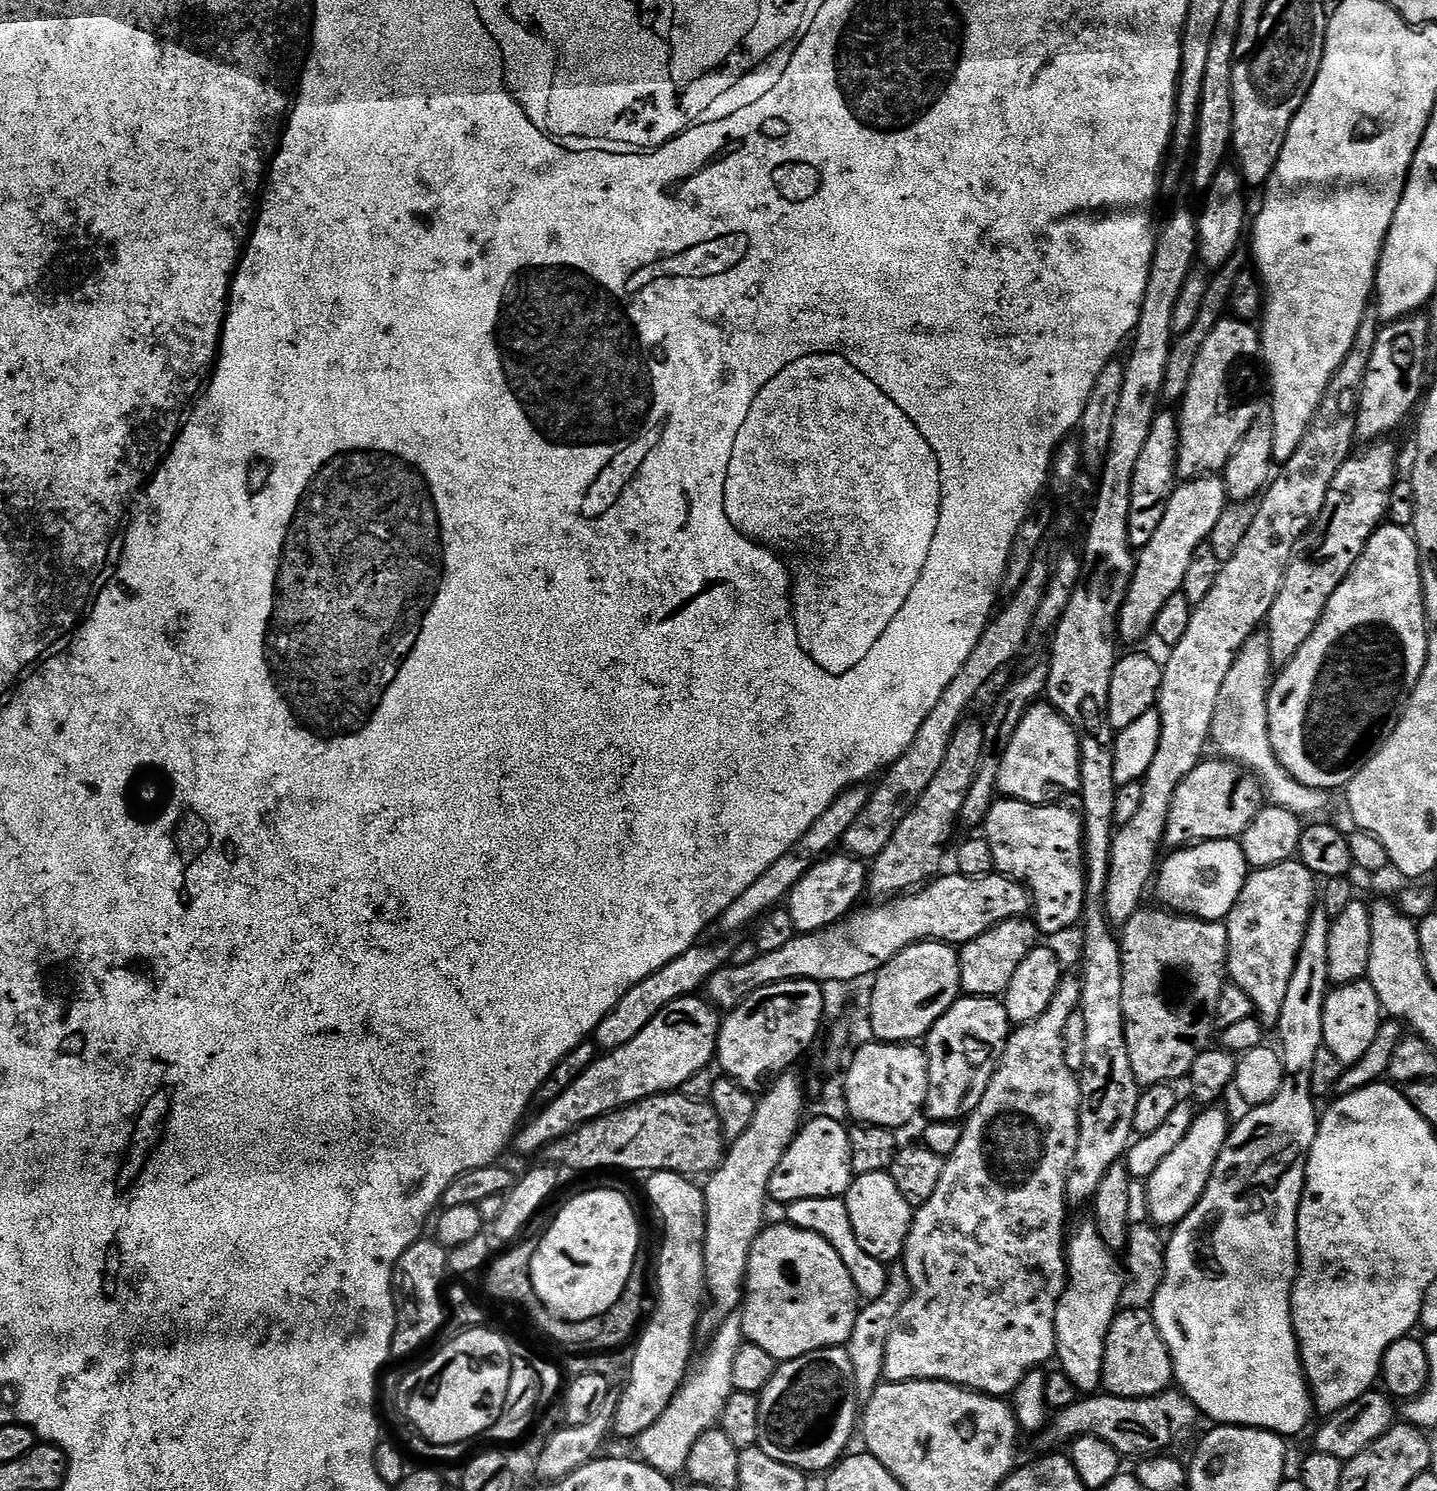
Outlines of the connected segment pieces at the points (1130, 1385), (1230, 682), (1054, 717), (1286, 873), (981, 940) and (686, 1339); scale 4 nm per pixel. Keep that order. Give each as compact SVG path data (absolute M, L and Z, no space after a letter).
M1125 1307L1117 1311L1106 1334L1102 1374L1103 1391L1110 1396L1150 1398L1159 1392L1169 1391L1174 1380L1172 1356L1148 1308Z
M1257 634L1243 644L1230 668L1215 703L1214 722L1211 724L1211 743L1225 759L1243 765L1259 778L1267 799L1277 808L1290 810L1295 816L1307 818L1320 812L1328 804L1329 793L1319 788L1302 786L1278 762L1273 754L1268 728L1268 689L1272 680L1272 659L1267 635Z
M1037 702L1022 718L1012 740L1007 741L1000 756L1000 773L996 787L1001 797L1021 800L1027 804L1049 803L1059 792L1079 793L1080 790L1080 737L1075 728L1047 702Z
M1293 858L1278 866L1258 868L1249 871L1244 878L1244 885L1238 894L1238 902L1226 917L1228 930L1228 974L1227 979L1246 990L1250 997L1255 1015L1265 1029L1272 1030L1280 1023L1282 1002L1286 1002L1286 990L1293 987L1292 975L1296 972L1296 959L1301 959L1302 949L1306 944L1308 923L1313 908L1318 904L1318 880L1311 870L1299 859Z
M1035 919L1007 920L986 930L986 934L978 934L978 938L963 945L959 949L960 986L963 995L1003 997L1026 954L1037 947L1036 936L1038 937L1038 929Z
M653 1172L647 1180L648 1200L656 1207L664 1223L664 1245L660 1248L660 1261L656 1264L656 1284L660 1293L656 1296L652 1317L650 1312L632 1348L632 1365L628 1367L623 1381L624 1392L619 1393L620 1401L612 1419L612 1432L624 1440L631 1436L632 1439L638 1438L650 1430L650 1426L666 1414L670 1402L688 1379L693 1367L692 1347L696 1344L702 1319L700 1303L706 1300L704 1189L695 1179L677 1172Z

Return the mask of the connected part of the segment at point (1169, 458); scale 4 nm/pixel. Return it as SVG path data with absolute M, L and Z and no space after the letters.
M1167 410L1156 413L1150 426L1150 438L1146 438L1146 446L1142 446L1142 454L1138 457L1138 466L1134 466L1134 486L1130 494L1130 542L1133 549L1145 548L1154 538L1154 530L1158 530L1162 518L1166 514L1166 506L1170 502L1172 492L1178 487L1176 470L1176 451L1178 450L1178 434L1180 426L1175 415Z

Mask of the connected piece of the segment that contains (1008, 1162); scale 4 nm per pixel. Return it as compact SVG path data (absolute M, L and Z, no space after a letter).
M1065 975L1060 981L1060 985L1054 994L1054 998L1050 1002L1050 1006L1046 1006L1046 1010L1042 1010L1042 1014L1038 1018L1034 1018L1028 1024L1019 1025L1019 1027L1009 1035L1006 1046L1004 1047L1004 1053L1000 1059L1000 1065L996 1068L996 1073L990 1078L990 1086L986 1086L986 1094L982 1094L982 1102L978 1102L978 1106L975 1110L963 1121L962 1138L958 1138L958 1146L954 1146L954 1154L947 1157L944 1161L942 1182L938 1182L938 1190L934 1190L934 1195L931 1196L930 1202L926 1202L922 1207L915 1209L912 1217L912 1229L908 1235L908 1241L904 1247L904 1255L902 1257L902 1267L908 1276L908 1295L904 1297L904 1305L900 1311L900 1317L896 1319L896 1324L892 1327L890 1338L886 1342L884 1380L889 1384L910 1382L911 1380L941 1380L942 1382L956 1384L959 1388L970 1388L973 1392L982 1392L986 1396L1008 1398L1015 1393L1018 1385L1026 1378L1026 1374L1043 1369L1045 1367L1043 1364L1046 1363L1048 1359L1051 1361L1056 1355L1056 1308L1060 1305L1060 1296L1064 1293L1064 1286L1066 1283L1066 1231L1064 1232L1066 1182L1068 1181L1068 1172L1072 1168L1074 1150L1078 1146L1078 1130L1080 1129L1080 1077L1077 1073L1070 1070L1070 1066L1066 1066L1064 1031L1066 1030L1066 1022L1070 1022L1070 1014L1074 1014L1078 1011L1080 1006L1080 981L1081 977L1079 975Z

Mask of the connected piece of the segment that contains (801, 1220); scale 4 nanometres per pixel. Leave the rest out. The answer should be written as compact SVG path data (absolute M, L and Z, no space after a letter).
M834 1196L802 1198L798 1202L787 1205L786 1212L788 1212L787 1223L826 1238L826 1242L830 1242L830 1246L838 1250L838 1258L842 1258L846 1270L850 1270L850 1278L856 1287L856 1295L861 1301L867 1302L882 1294L882 1290L888 1285L889 1269L881 1260L870 1258L870 1254L862 1250L862 1245L854 1234L854 1226L850 1226L850 1210L846 1210L843 1199Z

